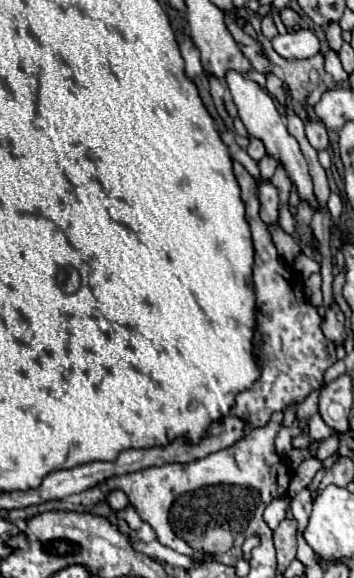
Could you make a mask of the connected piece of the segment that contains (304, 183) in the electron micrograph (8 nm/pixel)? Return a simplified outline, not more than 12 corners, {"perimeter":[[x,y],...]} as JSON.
{"perimeter":[[242,73],[226,83],[250,137],[264,143],[314,211],[308,163],[274,99]]}

